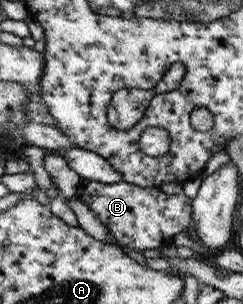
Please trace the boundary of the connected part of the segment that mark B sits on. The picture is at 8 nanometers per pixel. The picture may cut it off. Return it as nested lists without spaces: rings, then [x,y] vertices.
[[[122,181],[115,184],[81,183],[74,196],[97,215],[97,219],[107,228],[107,233],[113,237],[113,244],[120,249],[127,246],[139,252],[163,248],[174,234],[189,229],[192,219],[191,199],[182,193],[168,196],[156,188],[141,188]]]

